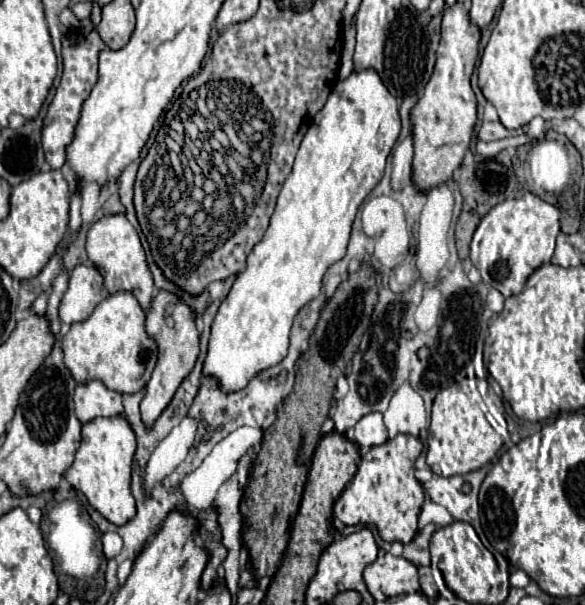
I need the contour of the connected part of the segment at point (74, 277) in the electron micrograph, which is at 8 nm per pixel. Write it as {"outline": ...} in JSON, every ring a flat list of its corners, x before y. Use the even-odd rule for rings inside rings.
{"outline":[[79,264,71,270,69,288,59,306,59,318,65,324,85,320,95,306,105,298,103,274,95,264]]}

